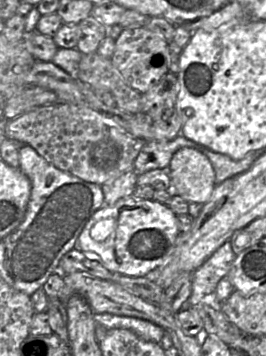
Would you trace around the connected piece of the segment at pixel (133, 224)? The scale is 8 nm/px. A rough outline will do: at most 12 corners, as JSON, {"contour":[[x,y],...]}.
{"contour":[[129,196],[97,210],[77,247],[145,277],[179,234],[167,205]]}

